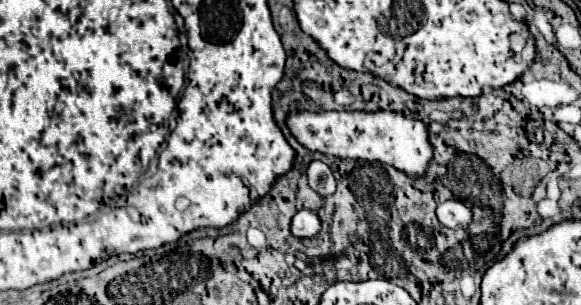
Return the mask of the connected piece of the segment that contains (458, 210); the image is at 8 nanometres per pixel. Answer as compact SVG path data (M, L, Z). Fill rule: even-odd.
M447 200L437 206L437 218L447 228L469 226L473 222L473 212L461 200Z

